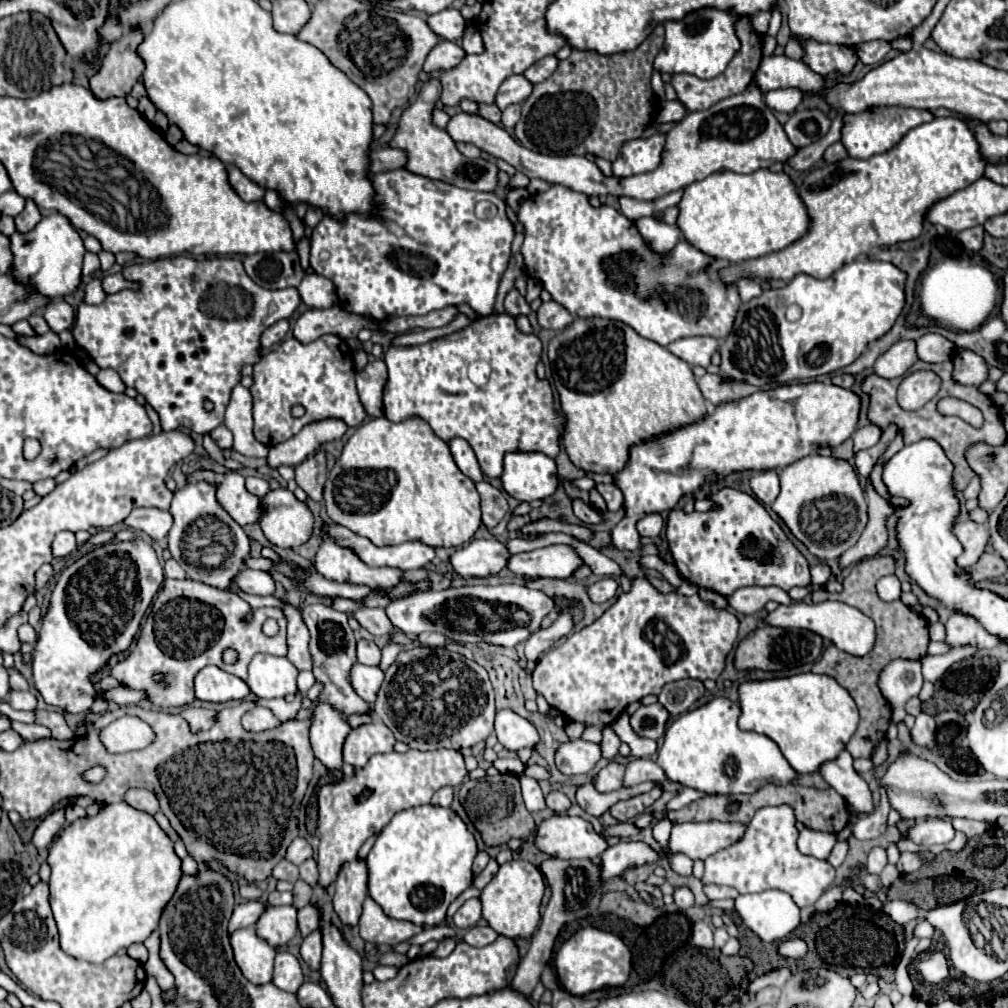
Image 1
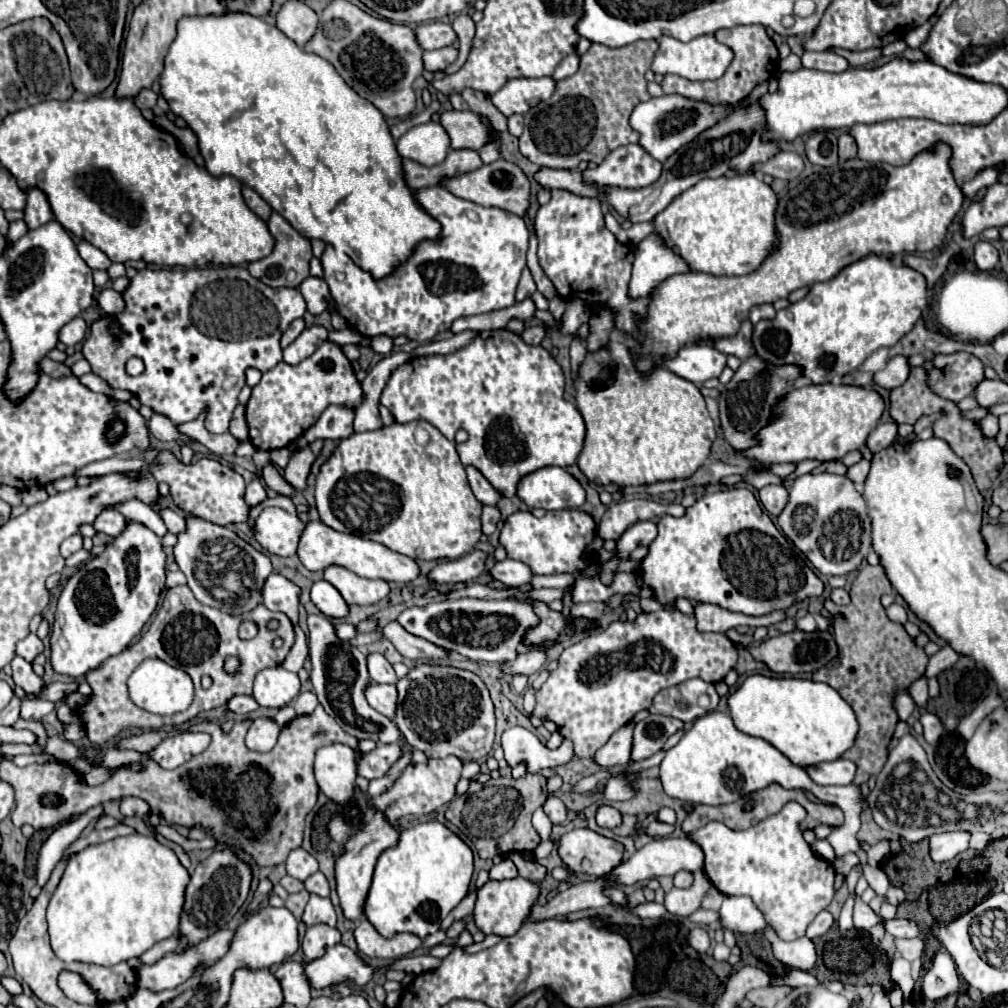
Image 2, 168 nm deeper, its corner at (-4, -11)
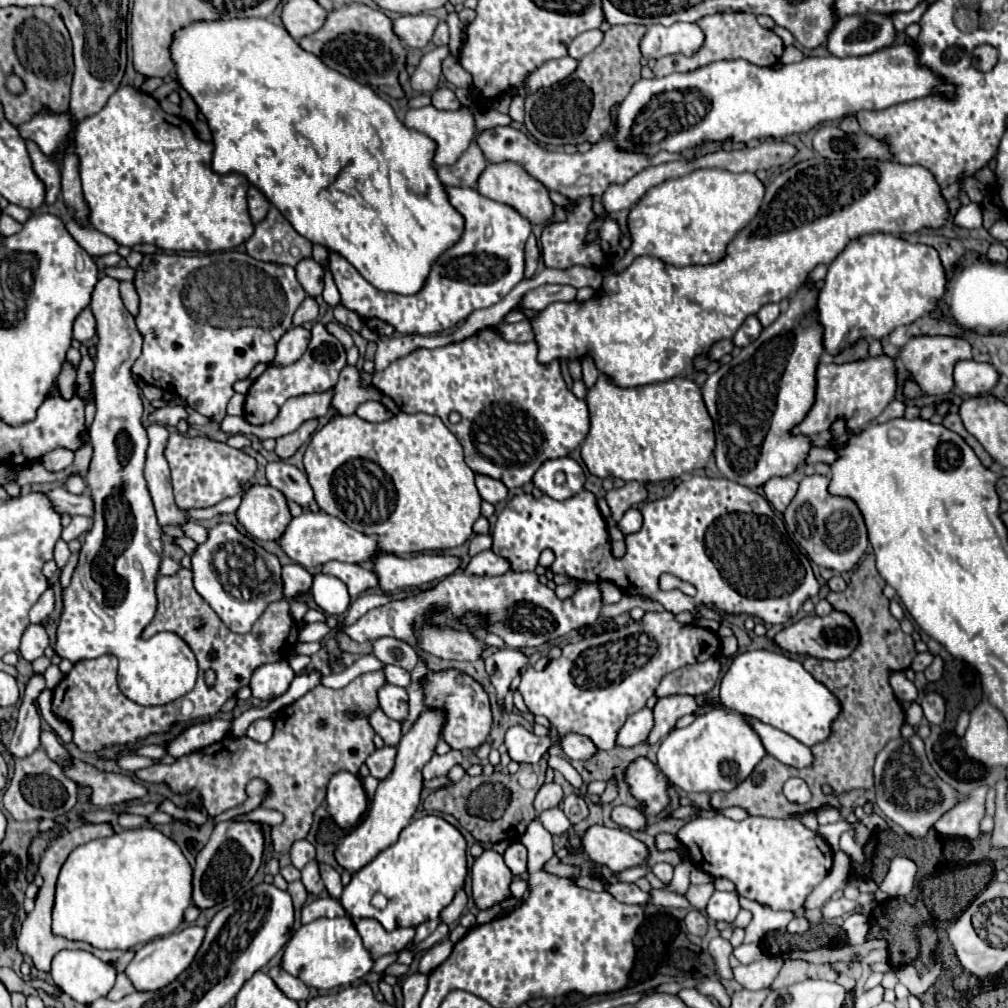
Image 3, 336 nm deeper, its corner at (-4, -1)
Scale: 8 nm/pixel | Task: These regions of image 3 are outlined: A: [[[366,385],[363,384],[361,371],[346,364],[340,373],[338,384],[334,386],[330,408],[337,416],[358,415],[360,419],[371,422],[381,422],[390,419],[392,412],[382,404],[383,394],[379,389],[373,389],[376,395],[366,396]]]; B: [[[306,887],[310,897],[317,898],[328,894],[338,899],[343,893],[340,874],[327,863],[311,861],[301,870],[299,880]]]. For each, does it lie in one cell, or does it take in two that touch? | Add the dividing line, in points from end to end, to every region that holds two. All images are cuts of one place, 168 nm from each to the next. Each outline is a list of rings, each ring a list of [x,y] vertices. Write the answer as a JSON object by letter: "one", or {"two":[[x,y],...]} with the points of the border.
{"A":{"two":[[380,402],[375,400],[365,401],[355,410],[355,413]]},"B":{"two":[[319,862],[317,865],[318,871],[326,893]]}}

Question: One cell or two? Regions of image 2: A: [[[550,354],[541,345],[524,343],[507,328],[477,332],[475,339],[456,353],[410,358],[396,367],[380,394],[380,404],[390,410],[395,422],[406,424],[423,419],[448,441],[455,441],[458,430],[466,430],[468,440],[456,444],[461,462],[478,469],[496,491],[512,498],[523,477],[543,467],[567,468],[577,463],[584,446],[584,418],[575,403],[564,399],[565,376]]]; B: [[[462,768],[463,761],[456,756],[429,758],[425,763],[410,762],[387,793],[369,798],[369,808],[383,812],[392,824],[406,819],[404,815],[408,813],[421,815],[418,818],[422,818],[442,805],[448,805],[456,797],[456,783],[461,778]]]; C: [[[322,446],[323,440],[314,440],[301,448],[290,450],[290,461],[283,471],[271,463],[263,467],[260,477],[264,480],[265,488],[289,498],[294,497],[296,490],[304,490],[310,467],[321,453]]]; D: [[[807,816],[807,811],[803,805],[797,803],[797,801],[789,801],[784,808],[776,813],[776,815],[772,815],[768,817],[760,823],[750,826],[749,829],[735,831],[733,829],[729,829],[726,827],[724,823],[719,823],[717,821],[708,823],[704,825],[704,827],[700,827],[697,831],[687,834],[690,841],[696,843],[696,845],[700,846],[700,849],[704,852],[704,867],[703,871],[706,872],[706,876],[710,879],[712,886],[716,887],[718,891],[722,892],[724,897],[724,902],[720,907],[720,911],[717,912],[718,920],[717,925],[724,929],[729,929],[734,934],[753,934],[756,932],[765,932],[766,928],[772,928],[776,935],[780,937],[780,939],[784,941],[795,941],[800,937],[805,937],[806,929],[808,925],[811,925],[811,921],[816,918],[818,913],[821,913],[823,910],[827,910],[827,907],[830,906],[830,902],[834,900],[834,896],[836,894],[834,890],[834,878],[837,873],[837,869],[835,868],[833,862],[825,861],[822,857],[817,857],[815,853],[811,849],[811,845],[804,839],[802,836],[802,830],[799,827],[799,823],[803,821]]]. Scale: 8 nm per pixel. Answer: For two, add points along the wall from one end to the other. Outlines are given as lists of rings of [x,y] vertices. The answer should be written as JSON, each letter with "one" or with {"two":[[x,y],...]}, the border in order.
{"A":"one","B":"one","C":{"two":[[282,471],[283,478],[297,489]]},"D":{"two":[[725,896],[747,896],[763,915],[768,926]]}}

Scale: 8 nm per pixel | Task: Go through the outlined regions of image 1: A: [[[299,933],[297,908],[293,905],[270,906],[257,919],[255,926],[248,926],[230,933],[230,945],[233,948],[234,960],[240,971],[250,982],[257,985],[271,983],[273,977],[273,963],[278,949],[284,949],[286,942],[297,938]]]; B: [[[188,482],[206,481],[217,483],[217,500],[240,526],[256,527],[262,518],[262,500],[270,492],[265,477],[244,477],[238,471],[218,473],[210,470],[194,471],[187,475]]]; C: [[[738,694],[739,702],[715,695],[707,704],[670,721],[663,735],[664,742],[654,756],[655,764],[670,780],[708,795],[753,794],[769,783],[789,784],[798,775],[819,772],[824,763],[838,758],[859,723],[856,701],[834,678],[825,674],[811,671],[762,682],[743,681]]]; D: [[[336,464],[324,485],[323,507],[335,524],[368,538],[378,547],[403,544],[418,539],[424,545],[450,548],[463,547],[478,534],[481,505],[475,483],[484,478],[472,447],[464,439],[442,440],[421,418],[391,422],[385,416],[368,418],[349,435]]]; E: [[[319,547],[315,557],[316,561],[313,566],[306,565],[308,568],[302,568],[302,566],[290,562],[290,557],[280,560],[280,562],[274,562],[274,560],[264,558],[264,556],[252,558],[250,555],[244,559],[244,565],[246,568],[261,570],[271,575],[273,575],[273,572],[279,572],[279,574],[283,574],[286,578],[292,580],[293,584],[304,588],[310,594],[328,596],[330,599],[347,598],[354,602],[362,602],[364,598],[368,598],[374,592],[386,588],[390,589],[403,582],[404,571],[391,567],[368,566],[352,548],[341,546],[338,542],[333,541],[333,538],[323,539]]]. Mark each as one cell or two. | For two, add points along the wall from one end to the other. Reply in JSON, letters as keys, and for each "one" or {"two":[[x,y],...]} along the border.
{"A":{"two":[[255,926],[255,932],[269,945],[277,949]]},"B":{"two":[[245,478],[244,487],[260,499]]},"C":{"two":[[738,702],[738,725],[742,729],[767,735],[797,775]]},"D":{"two":[[447,441],[446,445],[453,462],[474,483]]},"E":{"two":[[311,566],[329,579],[361,583],[376,586],[380,589]]}}

